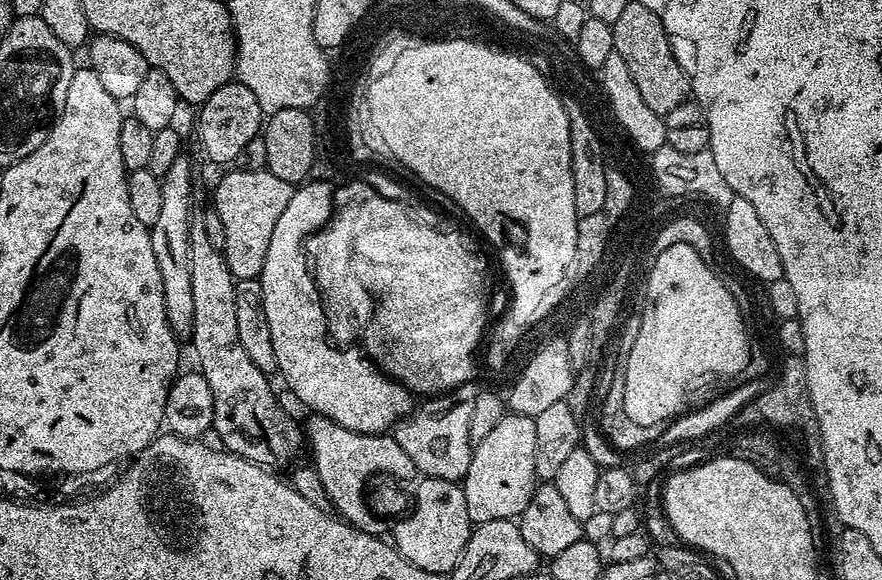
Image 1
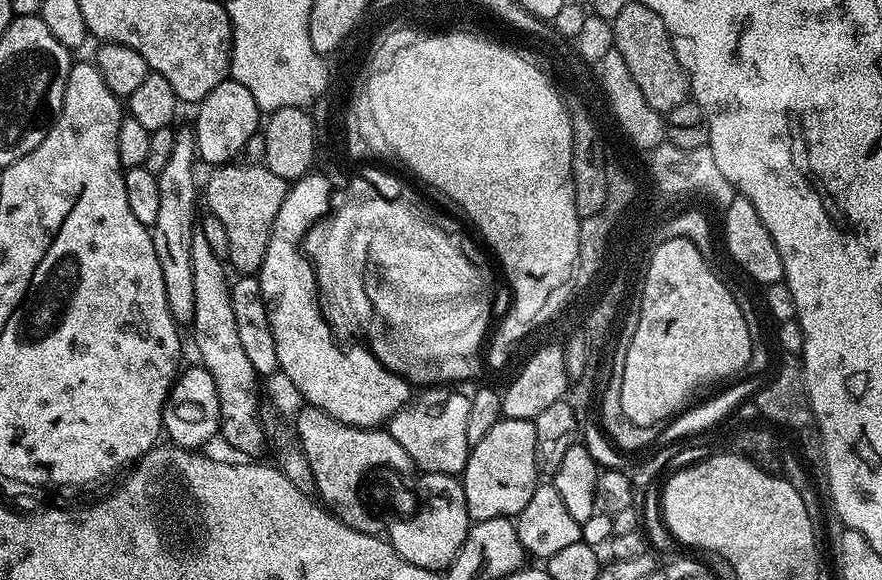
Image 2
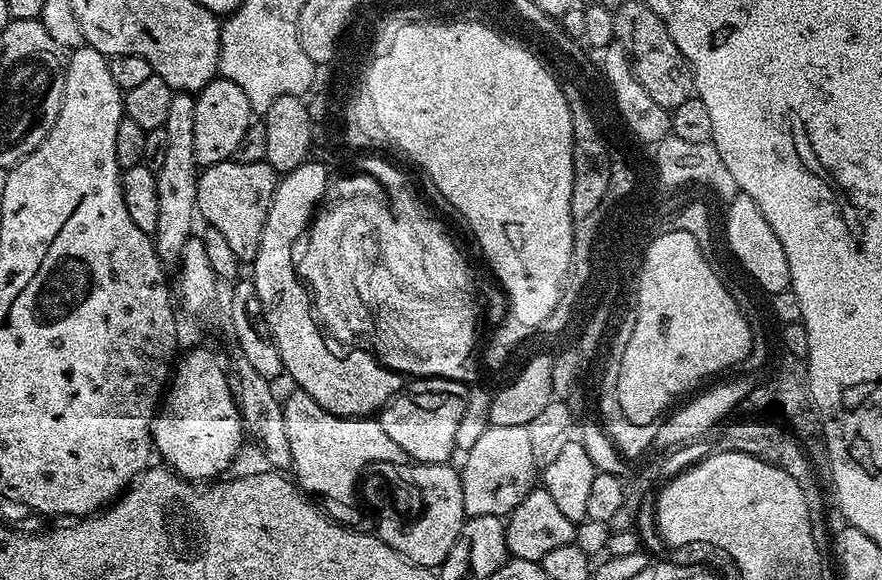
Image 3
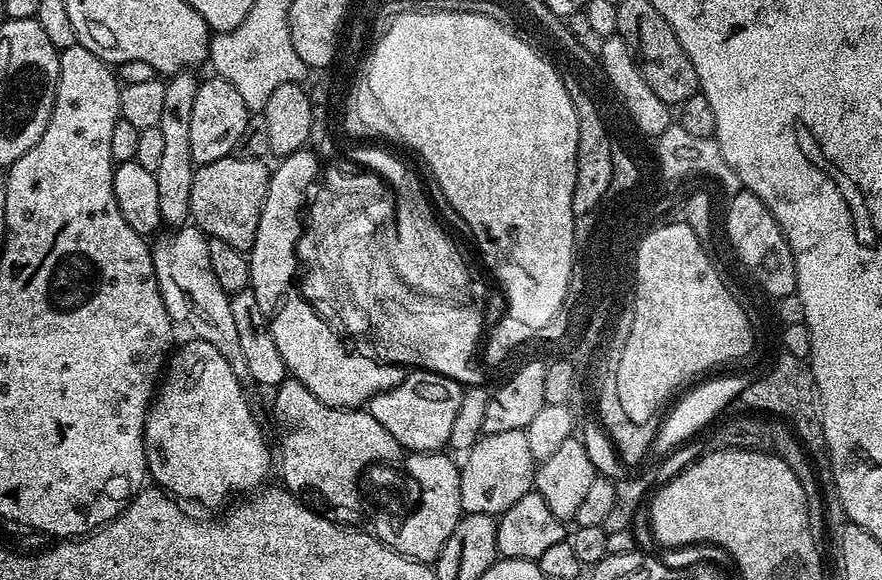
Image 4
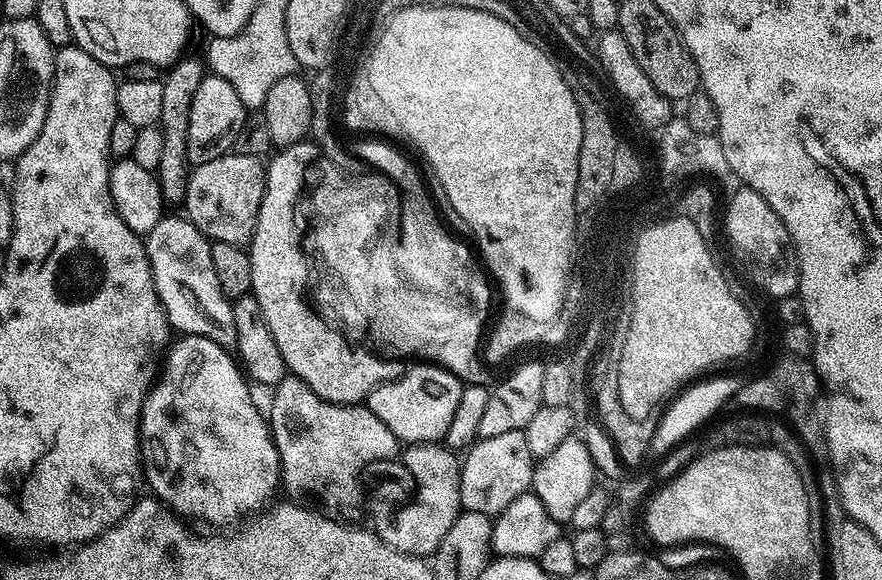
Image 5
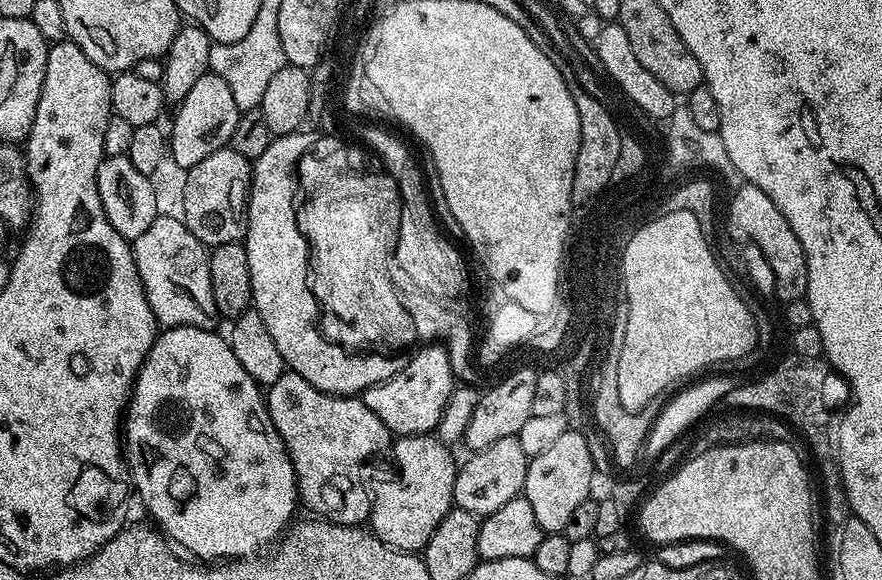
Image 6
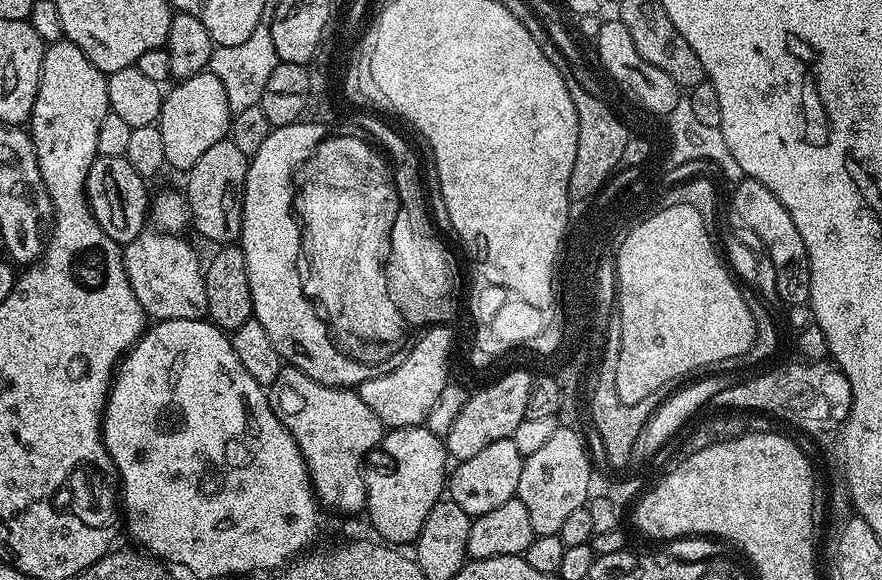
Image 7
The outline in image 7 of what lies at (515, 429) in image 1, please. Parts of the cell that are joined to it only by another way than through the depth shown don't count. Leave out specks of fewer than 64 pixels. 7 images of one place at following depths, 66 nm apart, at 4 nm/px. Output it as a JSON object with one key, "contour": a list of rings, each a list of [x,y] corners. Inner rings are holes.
{"contour":[[[510,438],[490,442],[490,446],[478,450],[474,458],[461,460],[451,469],[446,480],[447,495],[458,506],[462,506],[468,516],[481,516],[486,514],[486,510],[494,510],[502,506],[502,502],[514,499],[518,490],[518,478],[522,478],[523,465],[524,457]]]}

